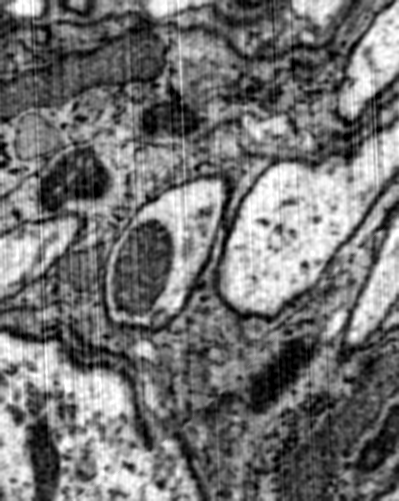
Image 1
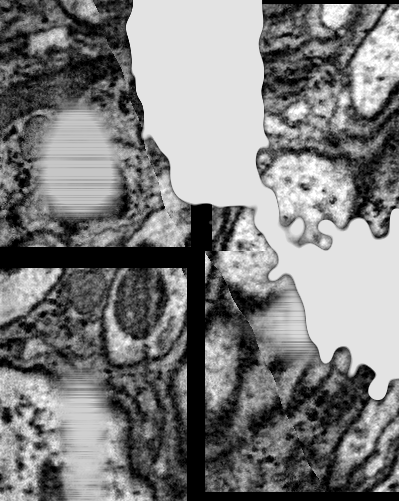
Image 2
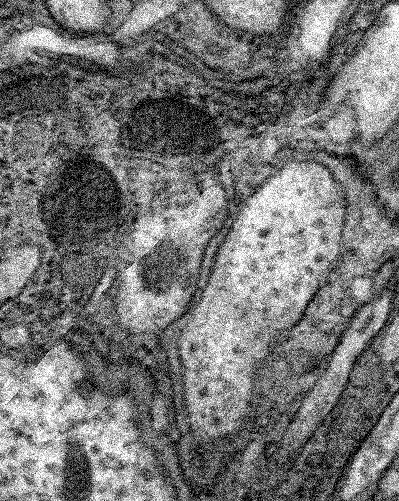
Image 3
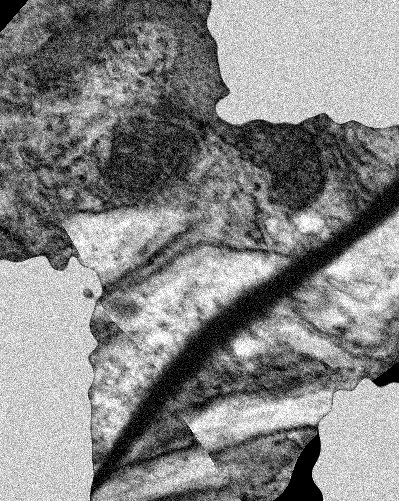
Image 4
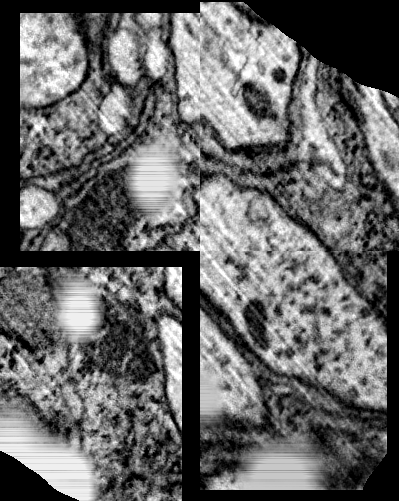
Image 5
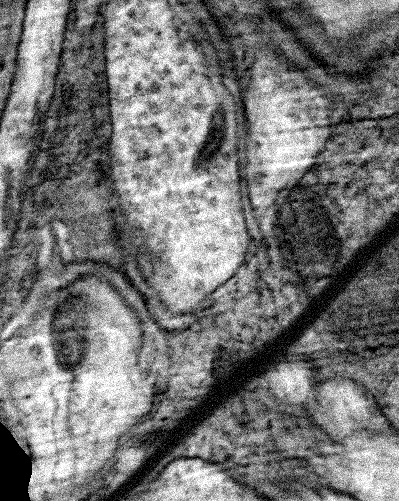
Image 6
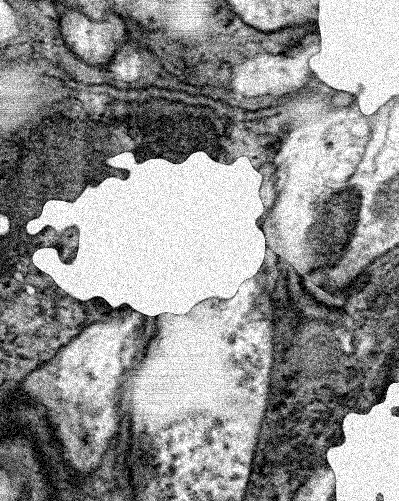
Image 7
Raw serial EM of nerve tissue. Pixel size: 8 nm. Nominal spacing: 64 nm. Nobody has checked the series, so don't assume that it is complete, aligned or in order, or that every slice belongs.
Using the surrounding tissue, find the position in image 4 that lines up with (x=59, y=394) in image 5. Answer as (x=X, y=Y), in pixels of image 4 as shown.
(x=93, y=102)

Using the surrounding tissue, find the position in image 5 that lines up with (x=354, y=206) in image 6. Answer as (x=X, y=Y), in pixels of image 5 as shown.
(x=112, y=404)

